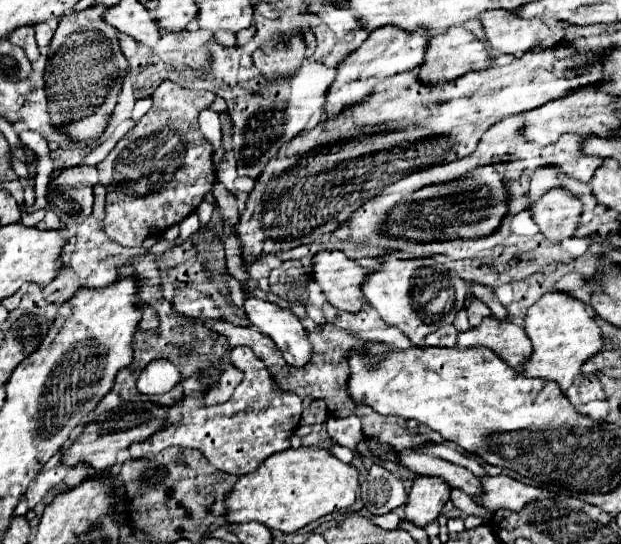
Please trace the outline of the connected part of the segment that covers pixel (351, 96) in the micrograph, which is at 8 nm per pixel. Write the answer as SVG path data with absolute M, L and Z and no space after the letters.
M390 25L374 29L370 37L338 65L336 79L326 91L326 119L338 117L344 109L348 109L348 105L360 105L360 101L364 101L364 97L372 93L376 83L422 65L426 41L428 37L424 31L408 33Z

